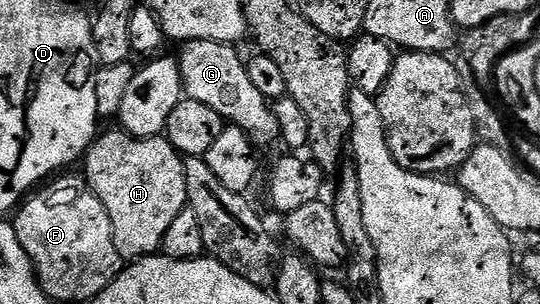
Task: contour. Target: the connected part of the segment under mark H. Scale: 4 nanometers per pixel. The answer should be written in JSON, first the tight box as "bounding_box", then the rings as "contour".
{"bounding_box":[81,132,188,260],"contour":[[[116,132],[116,134],[100,133],[95,141],[91,143],[91,147],[82,159],[81,166],[87,169],[85,173],[85,181],[91,187],[91,191],[97,196],[97,200],[101,200],[101,204],[105,204],[105,212],[109,212],[109,224],[113,224],[113,244],[117,244],[117,252],[120,259],[138,260],[140,258],[150,258],[160,253],[163,245],[163,237],[169,228],[169,224],[173,224],[176,216],[181,216],[181,212],[188,209],[187,205],[187,189],[185,188],[185,168],[183,167],[184,159],[178,150],[173,148],[173,144],[165,136],[158,138],[134,138],[132,134],[124,134]]]}

